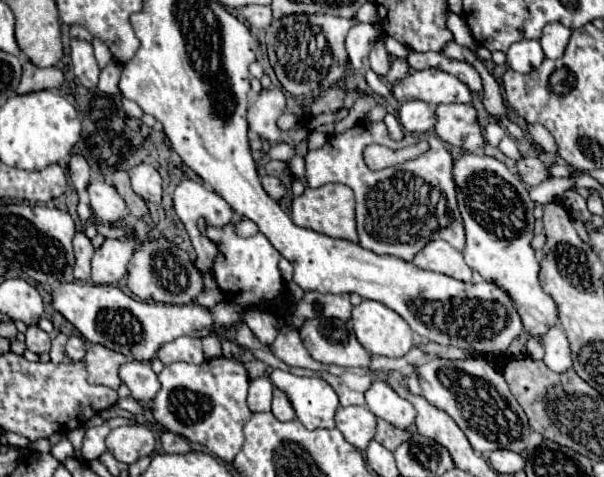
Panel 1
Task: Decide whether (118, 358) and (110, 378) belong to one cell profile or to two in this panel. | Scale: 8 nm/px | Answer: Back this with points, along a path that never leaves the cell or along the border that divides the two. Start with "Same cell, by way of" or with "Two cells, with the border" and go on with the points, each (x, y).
Same cell, by way of (113, 368)

